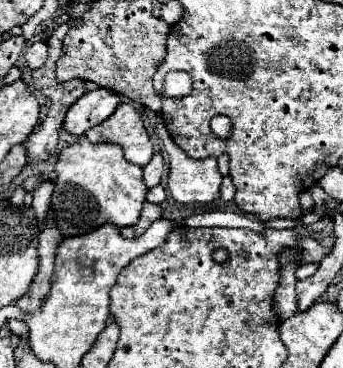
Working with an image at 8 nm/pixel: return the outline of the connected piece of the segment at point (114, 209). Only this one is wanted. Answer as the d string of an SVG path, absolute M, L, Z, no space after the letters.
M81 137L57 155L55 173L57 179L47 215L57 223L61 237L85 235L105 223L129 227L139 219L149 189L143 183L141 167L125 161L121 147L113 143L93 145Z

